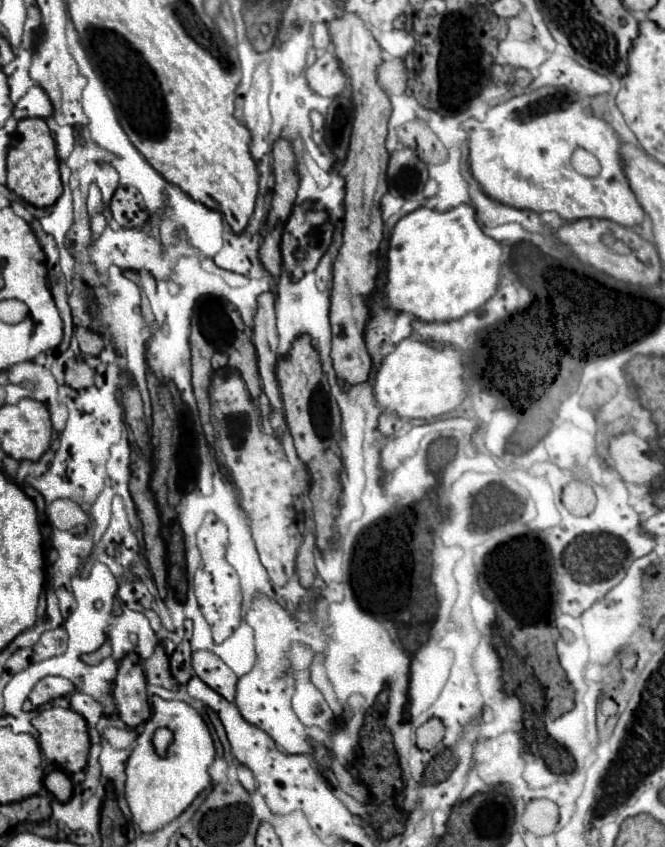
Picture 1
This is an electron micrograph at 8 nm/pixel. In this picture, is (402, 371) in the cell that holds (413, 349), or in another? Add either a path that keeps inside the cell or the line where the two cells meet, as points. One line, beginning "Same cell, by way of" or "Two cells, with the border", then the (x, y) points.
Same cell, by way of (403, 369)

